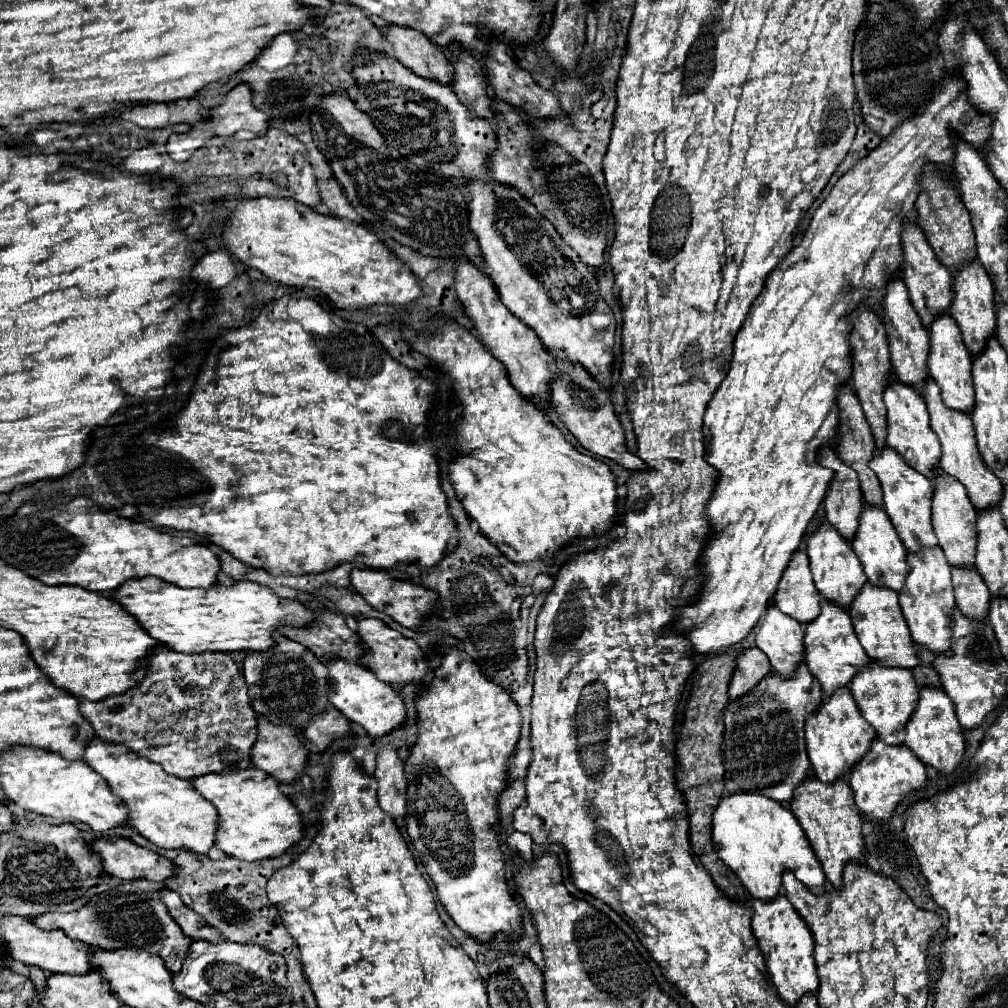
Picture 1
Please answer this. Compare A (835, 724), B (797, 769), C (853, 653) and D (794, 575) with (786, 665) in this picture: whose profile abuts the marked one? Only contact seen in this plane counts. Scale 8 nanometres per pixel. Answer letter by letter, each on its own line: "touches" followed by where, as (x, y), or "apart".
A: apart
B: touches (791, 673)
C: touches (803, 643)
D: touches (788, 615)

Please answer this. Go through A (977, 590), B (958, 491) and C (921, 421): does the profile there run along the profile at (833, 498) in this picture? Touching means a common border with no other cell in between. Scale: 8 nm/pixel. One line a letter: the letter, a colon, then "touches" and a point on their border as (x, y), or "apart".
A: apart
B: apart
C: apart

